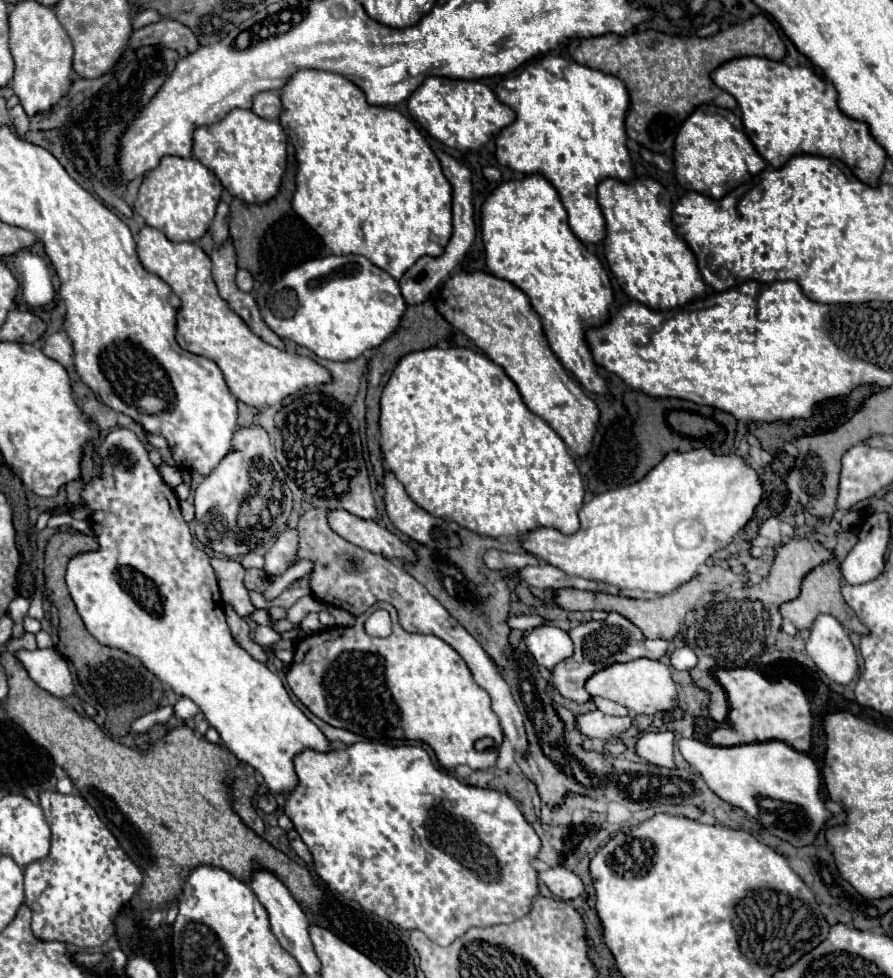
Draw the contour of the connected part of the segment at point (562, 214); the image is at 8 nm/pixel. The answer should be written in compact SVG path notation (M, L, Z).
M538 173L526 175L524 179L512 179L500 183L486 197L480 211L480 223L482 223L482 243L486 247L486 265L490 273L510 281L528 295L532 309L540 315L542 329L550 349L562 361L562 365L574 373L580 385L592 393L608 391L604 379L598 375L596 363L592 361L590 349L584 339L584 327L588 325L596 327L608 319L608 307L612 303L610 279L598 257L590 253L568 227L568 215L552 183Z

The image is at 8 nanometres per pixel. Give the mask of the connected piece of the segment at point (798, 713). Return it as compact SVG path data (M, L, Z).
M738 667L738 669L718 669L714 671L716 681L728 697L728 723L714 729L710 741L722 747L734 747L756 741L784 741L798 751L810 749L812 739L812 713L806 701L804 691L788 677L776 681L766 679L756 669Z

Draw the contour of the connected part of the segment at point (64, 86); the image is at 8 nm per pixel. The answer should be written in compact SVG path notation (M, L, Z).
M18 1L8 13L10 27L10 51L16 63L12 89L20 99L20 105L28 115L50 111L60 97L66 95L72 83L72 43L56 19L52 7L36 1Z

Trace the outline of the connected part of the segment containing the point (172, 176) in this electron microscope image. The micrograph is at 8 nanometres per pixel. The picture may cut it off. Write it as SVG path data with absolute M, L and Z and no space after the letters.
M164 155L160 165L144 175L134 207L144 217L146 225L164 231L170 241L196 241L208 231L220 195L220 179L198 159Z

